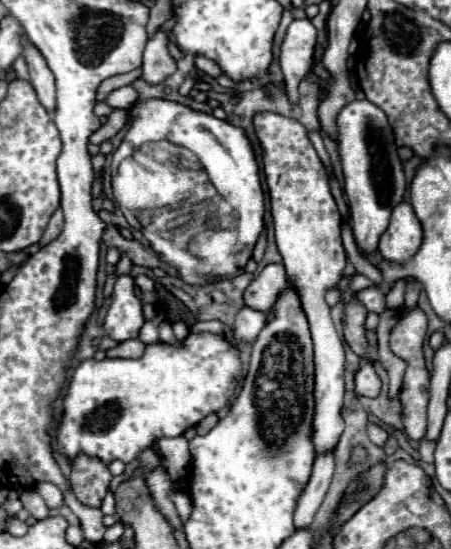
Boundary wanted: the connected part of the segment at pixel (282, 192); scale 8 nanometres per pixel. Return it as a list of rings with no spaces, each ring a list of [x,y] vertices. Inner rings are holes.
[[[257,112],[253,116],[253,126],[263,150],[263,172],[271,196],[271,216],[277,248],[283,256],[289,284],[301,300],[315,346],[313,444],[315,452],[321,454],[337,446],[345,426],[341,418],[345,350],[335,332],[329,304],[325,302],[327,290],[337,286],[347,264],[345,248],[341,242],[341,214],[329,190],[327,170],[319,160],[313,144],[309,142],[305,126],[275,112]]]

